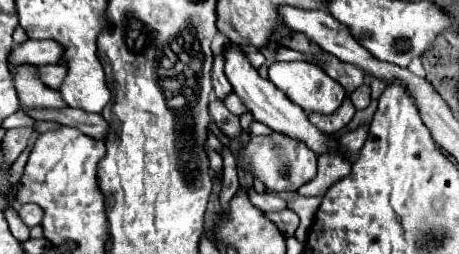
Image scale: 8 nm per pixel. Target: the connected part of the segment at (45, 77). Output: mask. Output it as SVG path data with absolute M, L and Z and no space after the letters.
M62 63L44 65L44 67L40 67L40 77L42 77L42 81L44 81L48 87L58 89L58 85L60 85L60 83L64 83L66 71L68 71L68 69L64 69L64 65L62 65Z

